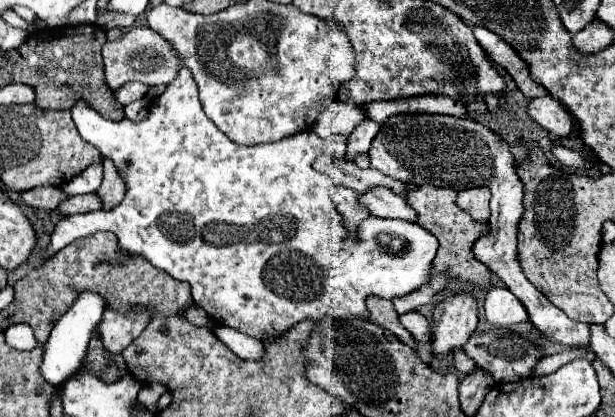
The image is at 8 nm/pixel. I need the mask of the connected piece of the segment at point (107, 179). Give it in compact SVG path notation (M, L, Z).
M103 161L103 183L95 191L95 195L101 199L102 210L110 210L123 201L125 195L125 183L121 177L117 177L117 169L113 169L111 161Z

